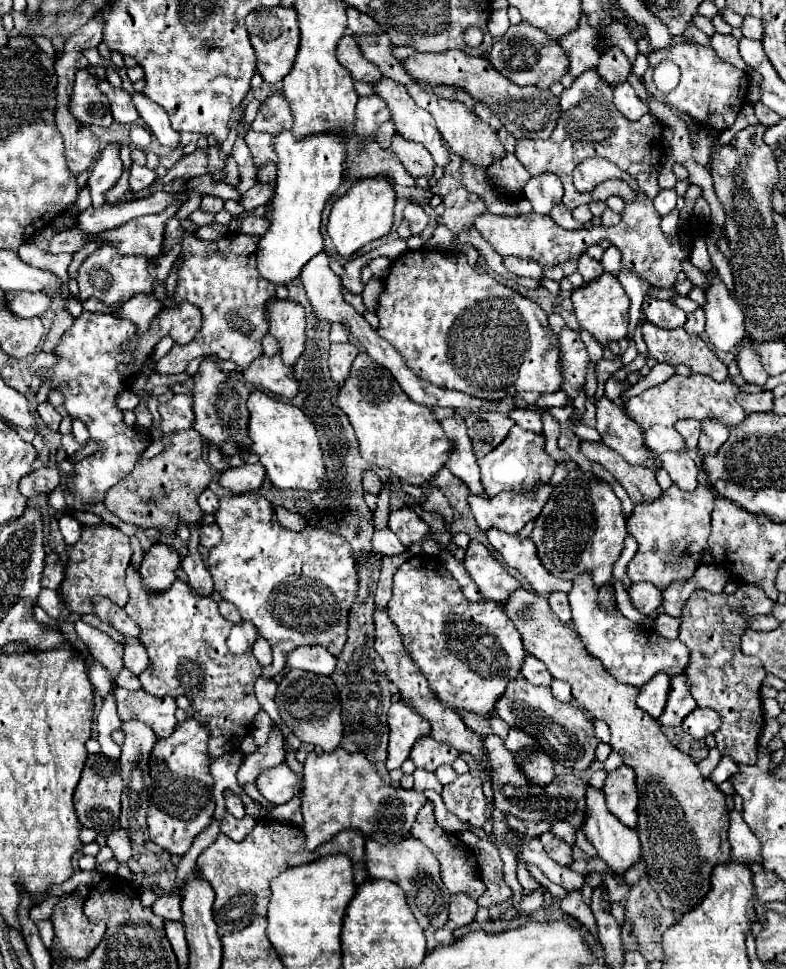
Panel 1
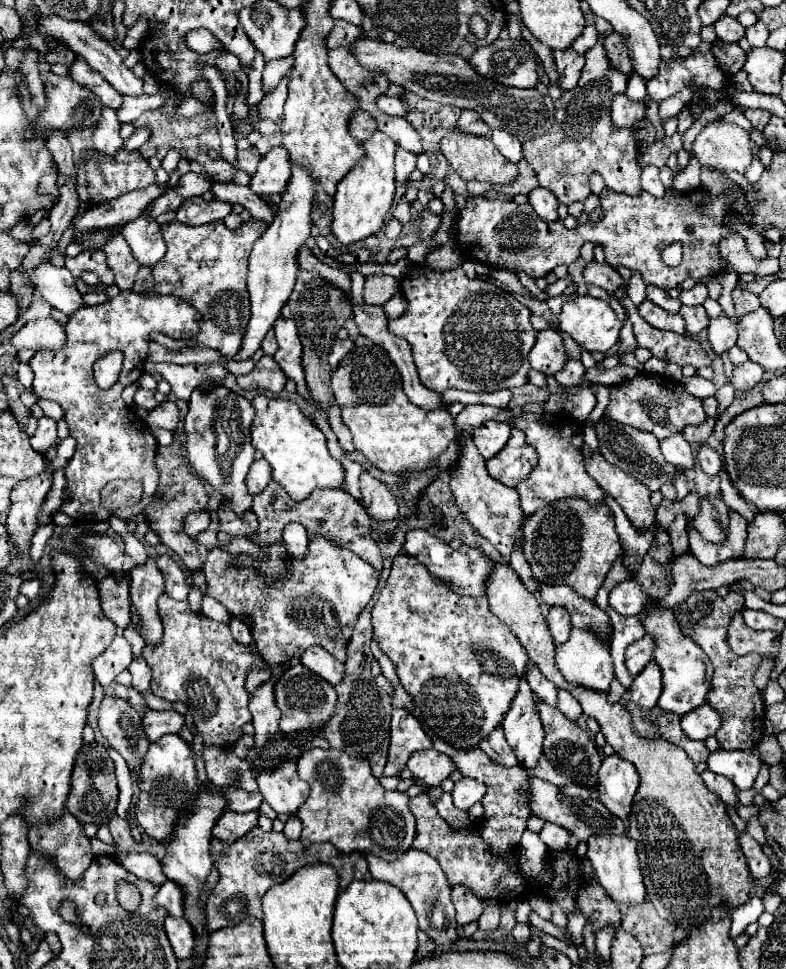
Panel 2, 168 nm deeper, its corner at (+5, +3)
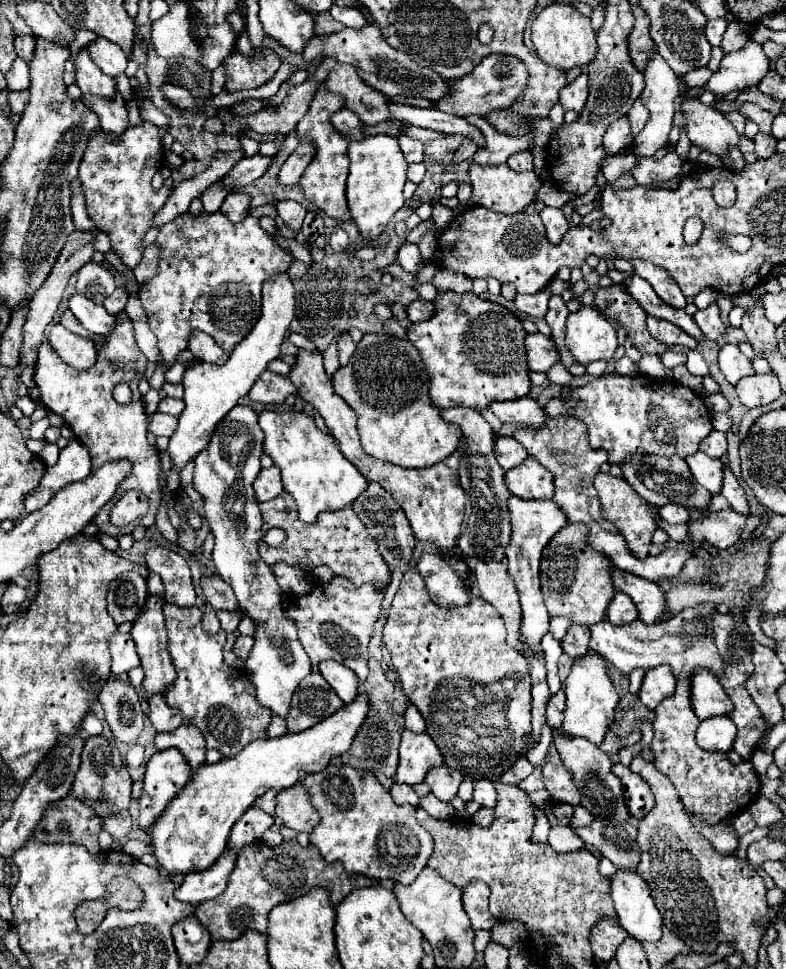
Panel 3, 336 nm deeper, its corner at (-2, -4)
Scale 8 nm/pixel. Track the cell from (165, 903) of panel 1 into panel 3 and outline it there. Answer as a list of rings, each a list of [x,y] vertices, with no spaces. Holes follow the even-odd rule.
[[[229,848],[219,856],[219,860],[203,870],[203,872],[191,872],[185,876],[183,884],[175,890],[175,898],[189,904],[201,904],[205,900],[213,900],[219,894],[225,892],[231,872],[237,864],[237,852],[229,852]]]

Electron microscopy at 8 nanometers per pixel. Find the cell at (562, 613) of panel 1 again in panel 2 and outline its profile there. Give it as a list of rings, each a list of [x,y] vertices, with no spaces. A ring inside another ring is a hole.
[[[552,607],[548,613],[548,627],[556,643],[568,641],[570,635],[570,615],[564,611],[564,607]]]

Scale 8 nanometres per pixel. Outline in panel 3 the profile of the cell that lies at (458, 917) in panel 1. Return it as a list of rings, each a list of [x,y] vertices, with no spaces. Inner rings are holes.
[[[473,880],[471,884],[467,884],[467,888],[463,888],[463,906],[475,930],[491,930],[491,926],[495,924],[495,916],[489,912],[489,894],[489,886],[481,880]]]

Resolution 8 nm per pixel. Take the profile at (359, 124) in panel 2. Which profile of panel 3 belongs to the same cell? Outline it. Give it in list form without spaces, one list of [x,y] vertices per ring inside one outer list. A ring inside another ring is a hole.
[[[341,108],[337,110],[333,116],[331,116],[331,124],[335,126],[337,132],[345,132],[351,136],[351,140],[363,140],[363,134],[361,134],[361,122],[359,118],[347,110],[347,108]]]

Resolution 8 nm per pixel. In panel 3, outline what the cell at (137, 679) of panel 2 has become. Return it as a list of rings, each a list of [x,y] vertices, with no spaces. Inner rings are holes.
[[[153,696],[149,704],[149,720],[157,732],[173,732],[181,726],[181,716],[171,706],[167,706],[163,696]]]

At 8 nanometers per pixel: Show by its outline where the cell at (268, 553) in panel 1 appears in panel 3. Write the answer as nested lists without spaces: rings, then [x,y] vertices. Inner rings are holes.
[[[335,576],[331,584],[315,584],[309,594],[291,600],[287,614],[297,622],[299,640],[307,650],[313,666],[323,660],[337,660],[351,668],[359,676],[359,680],[367,680],[367,644],[381,612],[381,600],[383,594],[375,596],[375,592],[371,592],[371,584],[355,588],[349,580]]]

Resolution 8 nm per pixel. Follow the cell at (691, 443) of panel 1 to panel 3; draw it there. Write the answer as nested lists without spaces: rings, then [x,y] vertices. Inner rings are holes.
[[[713,430],[707,440],[703,440],[701,444],[701,452],[709,454],[711,458],[721,458],[723,454],[727,454],[727,436],[723,432]]]

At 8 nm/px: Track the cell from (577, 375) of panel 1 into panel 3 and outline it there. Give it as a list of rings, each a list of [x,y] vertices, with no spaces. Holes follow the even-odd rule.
[[[541,332],[525,336],[525,352],[527,352],[529,370],[533,372],[549,372],[549,368],[557,360],[557,352],[553,350],[551,338]]]

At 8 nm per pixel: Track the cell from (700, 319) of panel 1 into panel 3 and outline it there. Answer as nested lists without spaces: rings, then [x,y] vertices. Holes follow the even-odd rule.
[[[711,304],[705,310],[699,310],[693,318],[699,324],[699,328],[703,330],[703,334],[705,334],[707,340],[717,340],[725,332],[725,326],[723,326],[723,322],[719,318],[717,304]]]

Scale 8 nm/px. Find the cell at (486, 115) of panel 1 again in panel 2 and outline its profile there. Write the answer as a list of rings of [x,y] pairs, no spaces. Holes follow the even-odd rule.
[[[468,109],[462,111],[460,121],[458,121],[456,127],[462,129],[462,131],[468,131],[468,133],[474,133],[474,135],[488,135],[488,131],[490,131],[490,127],[482,121],[480,113],[468,111]]]

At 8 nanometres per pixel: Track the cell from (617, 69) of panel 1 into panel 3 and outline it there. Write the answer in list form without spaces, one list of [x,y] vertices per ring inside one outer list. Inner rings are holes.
[[[639,4],[633,6],[633,16],[635,16],[635,28],[631,32],[629,52],[631,52],[635,68],[645,70],[647,60],[649,60],[651,52],[655,50],[655,42],[649,36],[649,18],[647,18],[647,14],[643,12],[643,8]]]

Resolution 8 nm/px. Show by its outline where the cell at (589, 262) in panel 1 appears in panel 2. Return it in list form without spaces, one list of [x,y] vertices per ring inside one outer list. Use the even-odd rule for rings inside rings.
[[[590,261],[584,267],[584,281],[606,289],[610,295],[614,293],[614,289],[626,285],[616,269],[612,269],[608,263],[598,263],[598,261]]]

